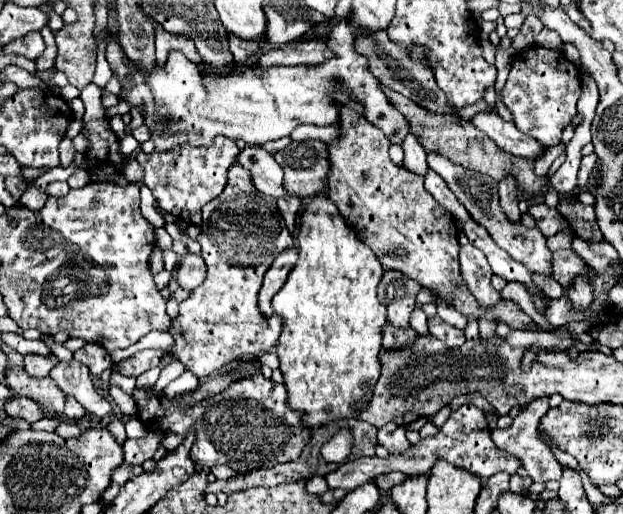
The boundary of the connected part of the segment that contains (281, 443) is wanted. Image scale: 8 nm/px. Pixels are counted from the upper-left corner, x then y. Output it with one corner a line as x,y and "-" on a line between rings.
261,373
235,381
223,393
185,411
177,405
177,397
159,397
147,389
135,389
133,397
137,401
139,419
149,431
173,431
187,435
189,429
195,429
191,459
205,467
227,465
239,473
247,473
259,467
289,463
301,455
303,447
311,439
311,429
301,425
301,413
289,409
287,405
285,385
265,379

